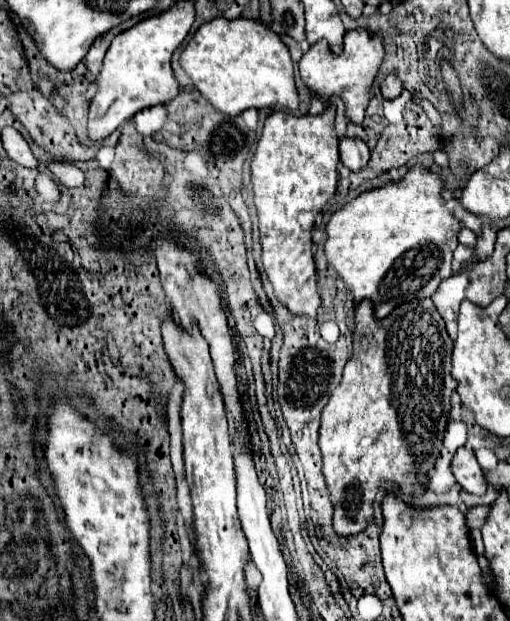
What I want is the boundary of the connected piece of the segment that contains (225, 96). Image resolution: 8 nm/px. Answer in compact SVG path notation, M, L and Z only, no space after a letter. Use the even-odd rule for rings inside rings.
M215 18L199 26L195 36L189 40L185 50L181 52L181 66L193 80L193 86L223 114L237 116L249 108L265 108L265 106L283 106L289 110L297 110L299 96L293 78L293 62L289 48L283 40L263 22L249 18Z

